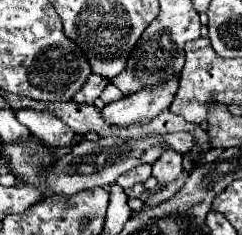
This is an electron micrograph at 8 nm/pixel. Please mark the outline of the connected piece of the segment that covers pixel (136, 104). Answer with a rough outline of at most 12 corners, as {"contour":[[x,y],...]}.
{"contour":[[179,77],[103,107],[111,125],[135,125],[165,111]]}

